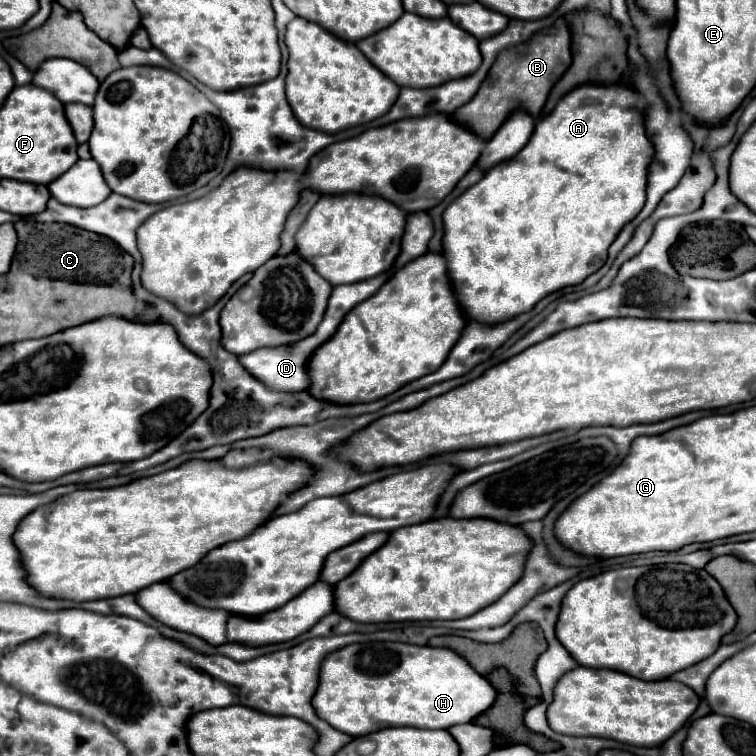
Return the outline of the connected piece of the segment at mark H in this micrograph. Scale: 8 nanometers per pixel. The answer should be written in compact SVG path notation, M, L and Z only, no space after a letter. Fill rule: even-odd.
M369 641L345 645L329 653L319 671L319 685L313 697L315 713L327 721L333 729L347 733L351 737L363 737L385 727L419 727L419 729L449 729L449 725L459 725L475 719L495 701L495 689L475 671L471 665L453 653L451 649L439 647L419 647L409 643L393 641Z

